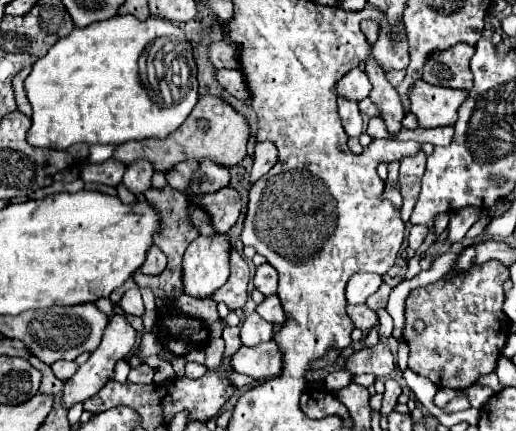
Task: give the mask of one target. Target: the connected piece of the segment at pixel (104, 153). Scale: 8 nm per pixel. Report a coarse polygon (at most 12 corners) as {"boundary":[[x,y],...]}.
{"boundary":[[93,145],[89,149],[91,163],[111,159],[115,147]]}

